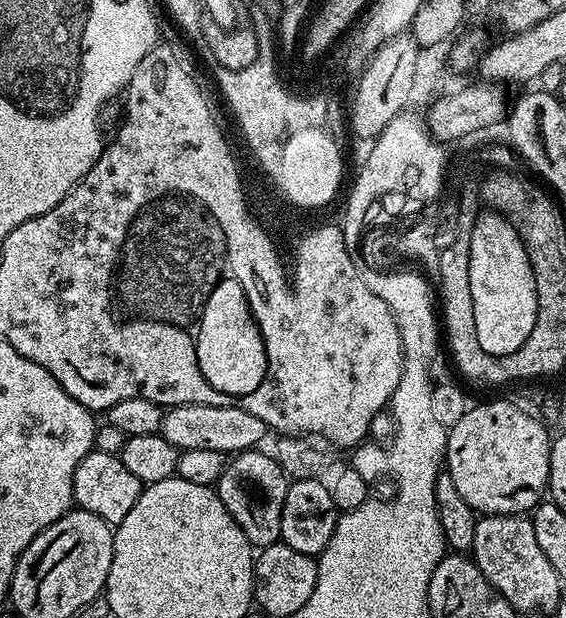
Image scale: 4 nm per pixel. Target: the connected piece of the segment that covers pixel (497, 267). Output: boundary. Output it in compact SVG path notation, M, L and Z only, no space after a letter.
M484 211L470 231L472 297L476 297L475 330L478 331L479 346L494 356L516 349L516 345L528 337L532 317L536 317L532 273L528 273L528 261L524 261L524 249L520 249L514 229L501 213Z

